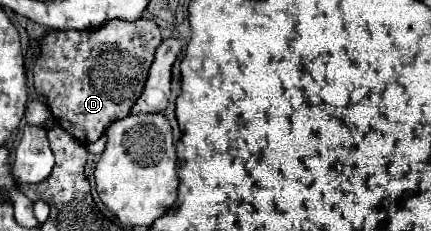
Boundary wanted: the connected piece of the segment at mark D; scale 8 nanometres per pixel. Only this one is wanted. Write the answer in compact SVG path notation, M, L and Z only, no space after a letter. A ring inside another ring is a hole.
M114 19L96 31L50 31L40 41L34 87L46 97L56 123L80 143L90 145L112 121L130 115L160 43L160 29L150 19L132 23Z

